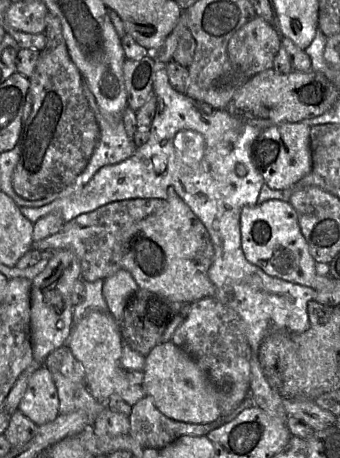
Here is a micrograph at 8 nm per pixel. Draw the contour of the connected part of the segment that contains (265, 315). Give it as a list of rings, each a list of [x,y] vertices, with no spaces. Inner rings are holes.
[[[162,65],[159,70],[155,74],[155,80],[153,83],[153,92],[155,93],[157,97],[157,110],[155,117],[153,119],[153,122],[151,124],[150,128],[150,137],[148,141],[138,147],[136,149],[136,152],[130,156],[129,158],[114,164],[108,164],[100,168],[100,170],[93,176],[93,178],[79,191],[71,194],[70,196],[67,196],[65,198],[59,198],[54,200],[54,207],[63,207],[69,211],[69,213],[75,213],[75,218],[79,216],[78,213],[82,212],[91,212],[95,209],[119,200],[127,200],[127,199],[135,199],[135,198],[162,198],[166,199],[168,197],[168,188],[173,187],[174,191],[177,193],[177,195],[191,208],[191,210],[195,213],[195,215],[202,221],[202,223],[207,228],[213,246],[214,246],[214,260],[213,263],[209,269],[209,278],[214,283],[216,287],[216,294],[215,299],[222,302],[224,305],[229,307],[240,319],[243,331],[245,332],[250,348],[251,348],[251,381],[250,381],[250,396],[252,397],[259,397],[260,396],[260,383],[261,383],[261,376],[264,376],[263,369],[260,364],[259,360],[259,347],[262,343],[262,341],[272,332],[277,330],[286,330],[293,333],[302,333],[309,329],[310,323],[309,323],[309,316],[308,316],[308,310],[307,305],[308,302],[311,300],[315,300],[317,296],[317,290],[310,286],[305,286],[293,282],[289,282],[277,277],[270,276],[266,274],[260,267],[257,265],[251,263],[246,258],[244,251],[242,249],[242,242],[241,242],[241,226],[240,226],[240,215],[241,210],[244,206],[250,206],[250,205],[256,205],[258,204],[258,197],[261,191],[261,188],[263,184],[265,183],[263,176],[261,175],[260,171],[256,167],[252,156],[252,145],[254,141],[257,139],[257,137],[260,135],[260,133],[264,130],[259,127],[250,125],[241,119],[233,116],[230,114],[227,110],[214,110],[210,114],[206,114],[201,112],[197,106],[196,101],[189,97],[185,92],[181,92],[176,90],[169,81],[169,77],[166,70],[166,65]]]

